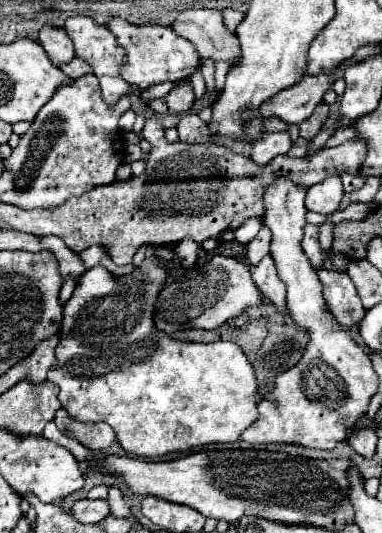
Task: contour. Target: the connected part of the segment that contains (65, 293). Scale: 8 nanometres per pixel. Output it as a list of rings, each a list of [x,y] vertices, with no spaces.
[[[67,276],[65,280],[63,280],[63,286],[61,286],[61,294],[59,294],[59,300],[61,300],[61,304],[65,304],[69,298],[71,298],[71,294],[73,294],[73,290],[75,290],[75,278],[73,276]]]

